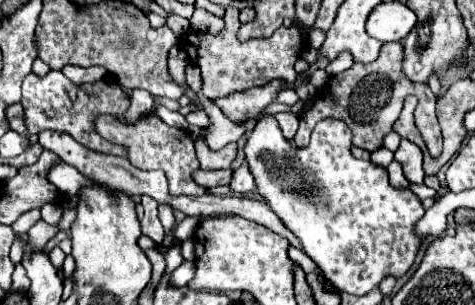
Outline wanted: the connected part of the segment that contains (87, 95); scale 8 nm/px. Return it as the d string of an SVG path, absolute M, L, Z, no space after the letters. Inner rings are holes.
M48 72L44 78L36 74L28 74L22 82L22 106L24 106L24 122L28 134L39 133L44 130L56 130L70 134L74 140L82 142L86 148L104 152L104 154L114 154L114 156L126 156L126 150L122 146L116 146L108 140L104 140L96 132L96 116L100 114L124 114L130 106L128 94L114 84L96 82L96 84L74 84L70 82L62 72Z

